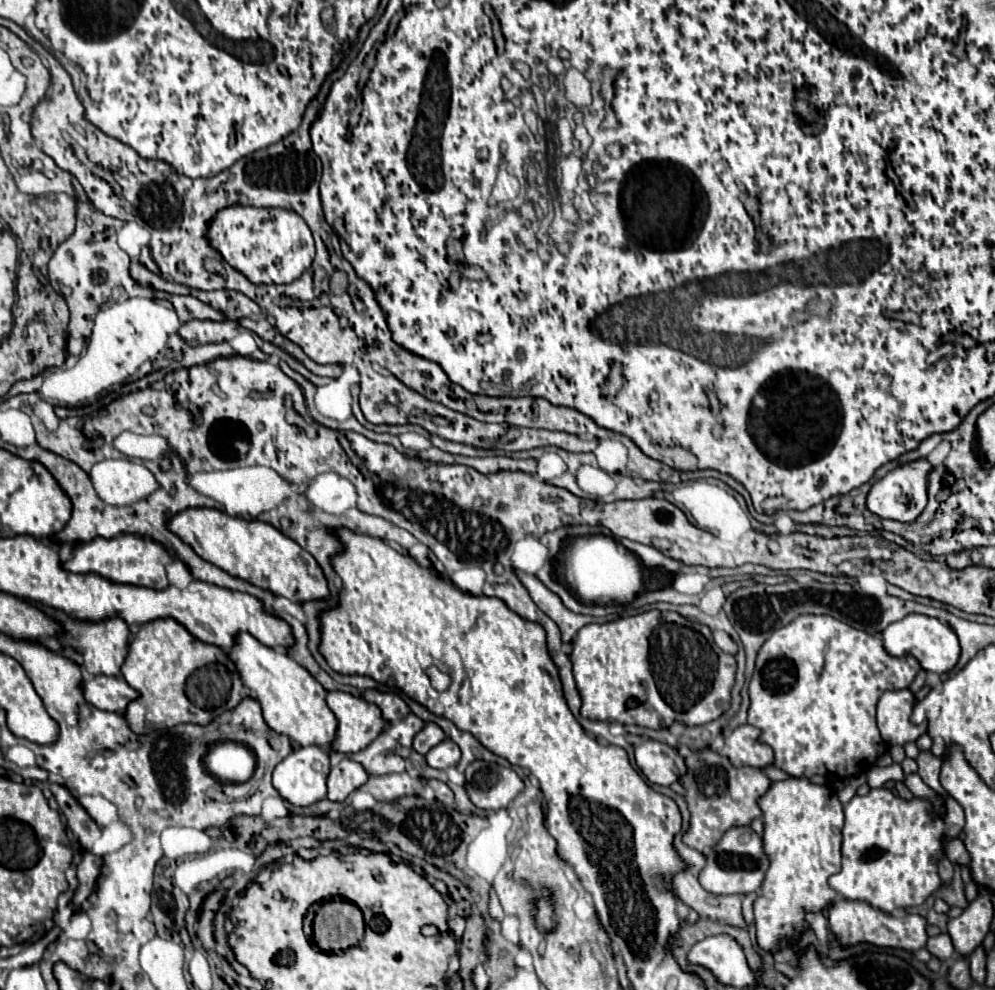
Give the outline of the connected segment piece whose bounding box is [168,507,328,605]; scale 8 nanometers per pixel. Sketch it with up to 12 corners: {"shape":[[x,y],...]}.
{"shape":[[210,507],[168,529],[202,559],[298,605],[328,597],[314,557]]}

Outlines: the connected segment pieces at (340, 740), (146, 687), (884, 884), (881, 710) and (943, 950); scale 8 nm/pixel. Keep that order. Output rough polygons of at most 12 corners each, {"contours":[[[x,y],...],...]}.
{"contours":[[[342,691],[326,703],[338,719],[332,747],[356,753],[386,721],[378,707]],[[174,619],[142,625],[120,671],[136,735],[206,725],[242,683]],[[884,787],[844,805],[844,899],[886,913],[940,889],[944,843],[964,829],[944,797]],[[910,689],[878,701],[878,729],[888,745],[916,741],[926,723],[912,725]],[[930,937],[926,943],[932,955],[942,961],[954,955],[950,937]]]}

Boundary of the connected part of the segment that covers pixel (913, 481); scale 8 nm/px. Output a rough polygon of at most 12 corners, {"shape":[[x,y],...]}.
{"shape":[[924,459],[872,485],[872,513],[914,521],[928,501]]}

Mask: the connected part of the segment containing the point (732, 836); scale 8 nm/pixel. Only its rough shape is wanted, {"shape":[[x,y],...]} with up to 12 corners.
{"shape":[[734,827],[710,849],[700,885],[746,895],[770,859],[762,837]]}

